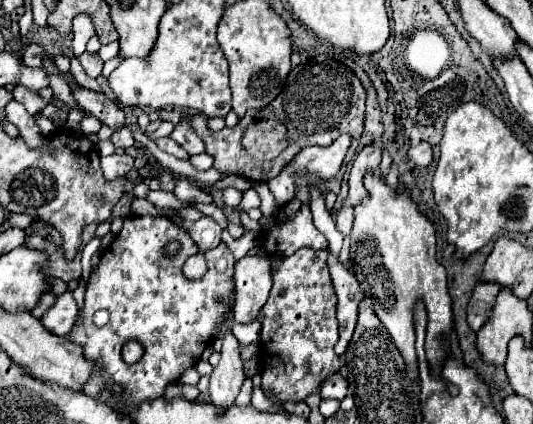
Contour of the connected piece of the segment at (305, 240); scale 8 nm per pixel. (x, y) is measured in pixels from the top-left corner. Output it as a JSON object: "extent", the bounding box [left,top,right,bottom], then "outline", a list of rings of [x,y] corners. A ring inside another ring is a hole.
{"extent":[262,203,328,255],"outline":[[[302,203],[300,211],[282,221],[274,223],[264,235],[262,245],[268,255],[292,255],[296,249],[310,247],[310,249],[328,249],[328,241],[312,223],[310,207]]]}

